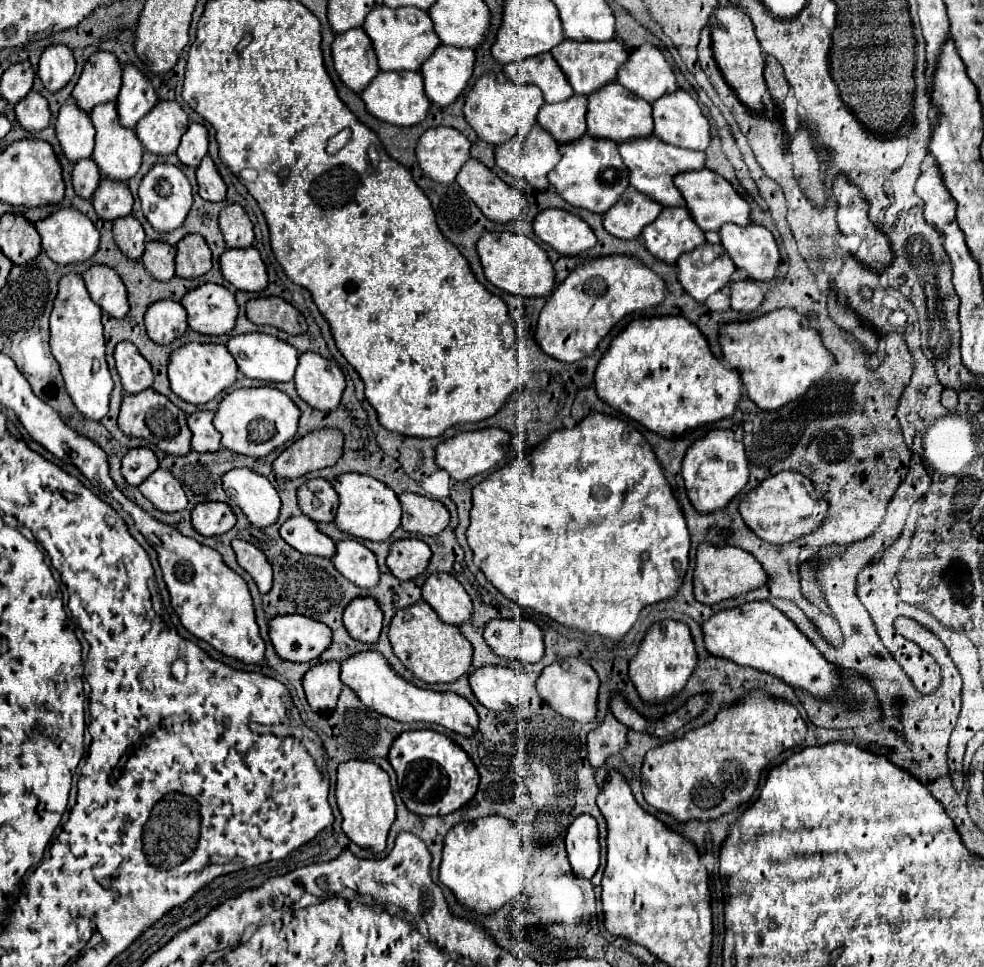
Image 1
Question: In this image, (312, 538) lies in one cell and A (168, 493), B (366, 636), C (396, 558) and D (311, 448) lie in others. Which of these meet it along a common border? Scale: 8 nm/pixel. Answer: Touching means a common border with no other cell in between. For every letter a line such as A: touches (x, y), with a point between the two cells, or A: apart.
A: apart
B: apart
C: apart
D: apart

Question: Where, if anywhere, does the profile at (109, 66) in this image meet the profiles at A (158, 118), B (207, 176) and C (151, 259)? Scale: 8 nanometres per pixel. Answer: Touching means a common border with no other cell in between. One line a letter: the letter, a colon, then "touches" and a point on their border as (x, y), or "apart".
A: apart
B: apart
C: apart

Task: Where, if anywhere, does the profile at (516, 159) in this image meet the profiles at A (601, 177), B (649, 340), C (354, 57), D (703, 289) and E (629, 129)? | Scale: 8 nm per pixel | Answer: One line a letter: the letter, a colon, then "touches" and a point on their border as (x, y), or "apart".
A: touches (554, 167)
B: apart
C: apart
D: apart
E: apart

